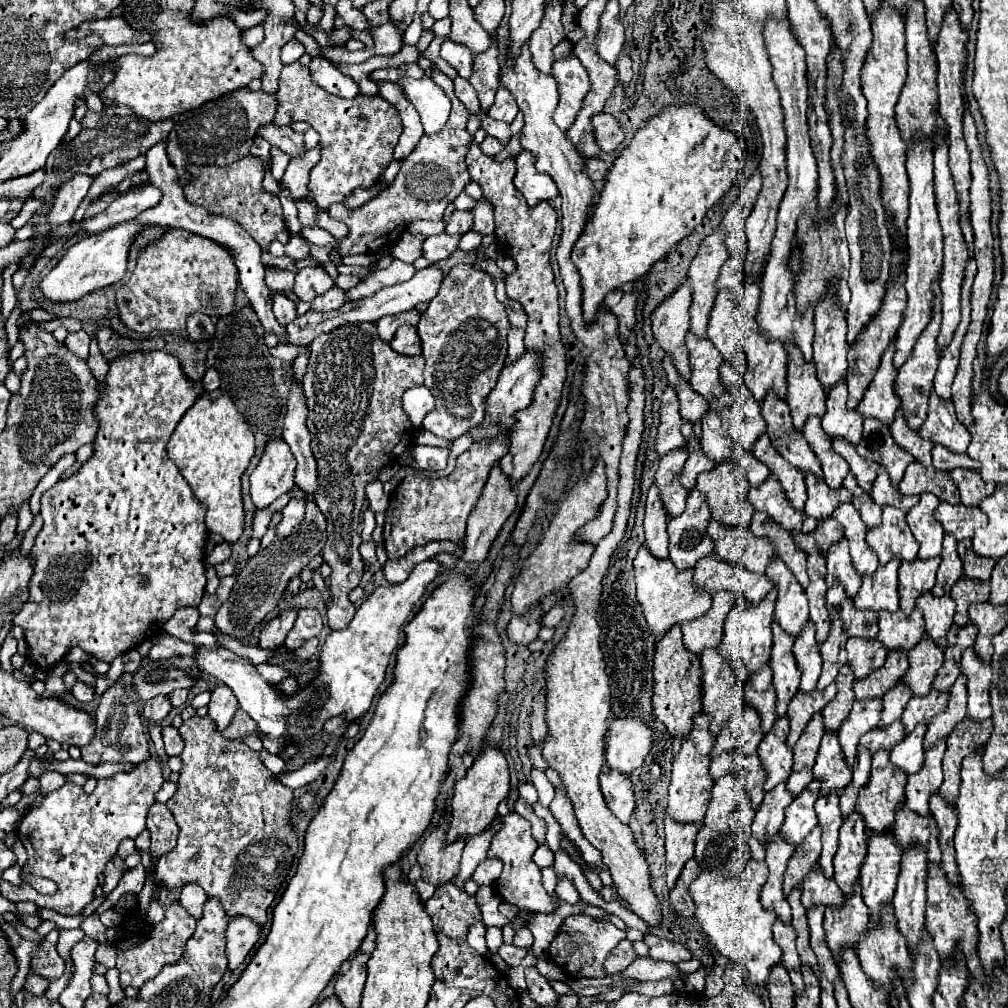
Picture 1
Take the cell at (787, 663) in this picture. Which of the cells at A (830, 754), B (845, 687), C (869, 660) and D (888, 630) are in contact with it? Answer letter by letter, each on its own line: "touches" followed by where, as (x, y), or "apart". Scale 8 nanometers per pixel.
A: apart
B: apart
C: apart
D: apart

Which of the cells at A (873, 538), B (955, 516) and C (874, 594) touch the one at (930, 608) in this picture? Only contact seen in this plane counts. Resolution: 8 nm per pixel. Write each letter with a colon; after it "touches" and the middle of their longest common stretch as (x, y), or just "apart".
A: apart
B: apart
C: apart

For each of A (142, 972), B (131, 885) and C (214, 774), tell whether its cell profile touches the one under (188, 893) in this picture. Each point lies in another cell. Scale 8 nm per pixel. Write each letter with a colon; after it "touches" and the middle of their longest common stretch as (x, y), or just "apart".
A: touches (187, 910)
B: apart
C: touches (196, 884)

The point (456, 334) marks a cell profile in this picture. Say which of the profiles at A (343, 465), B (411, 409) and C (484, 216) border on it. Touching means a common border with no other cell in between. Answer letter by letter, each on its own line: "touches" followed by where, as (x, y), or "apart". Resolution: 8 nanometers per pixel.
A: touches (423, 368)
B: touches (434, 402)
C: apart

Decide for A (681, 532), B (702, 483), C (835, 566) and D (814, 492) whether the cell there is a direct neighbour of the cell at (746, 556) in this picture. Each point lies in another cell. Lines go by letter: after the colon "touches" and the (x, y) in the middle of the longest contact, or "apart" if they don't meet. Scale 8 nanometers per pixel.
A: touches (710, 535)
B: touches (729, 524)
C: apart
D: apart

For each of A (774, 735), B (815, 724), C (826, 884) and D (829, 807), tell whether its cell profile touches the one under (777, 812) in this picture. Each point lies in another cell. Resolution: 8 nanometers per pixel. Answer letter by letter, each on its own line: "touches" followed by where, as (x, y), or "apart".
A: touches (776, 785)
B: touches (789, 790)
C: apart
D: apart

